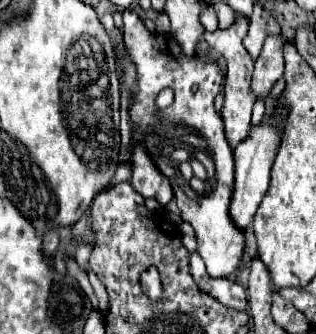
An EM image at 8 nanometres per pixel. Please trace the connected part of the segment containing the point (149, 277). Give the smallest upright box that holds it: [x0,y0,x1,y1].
[142,268,162,300]

